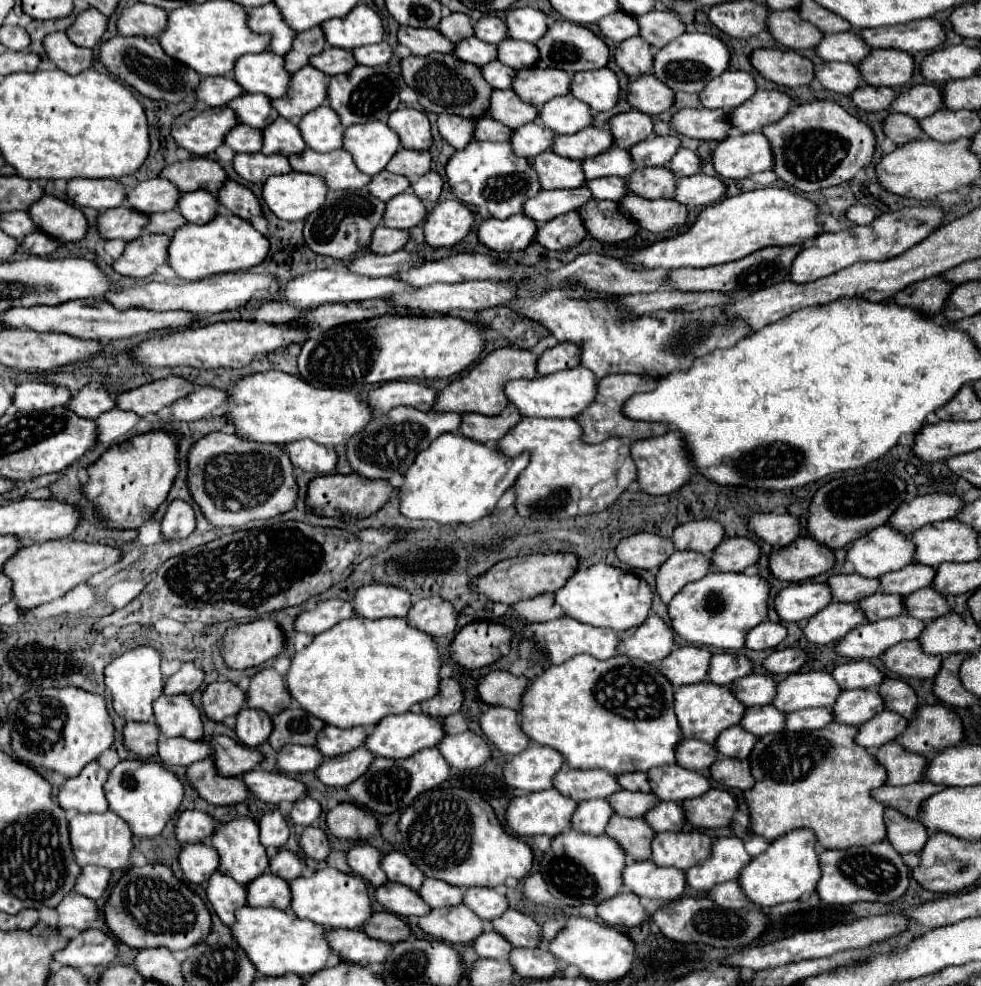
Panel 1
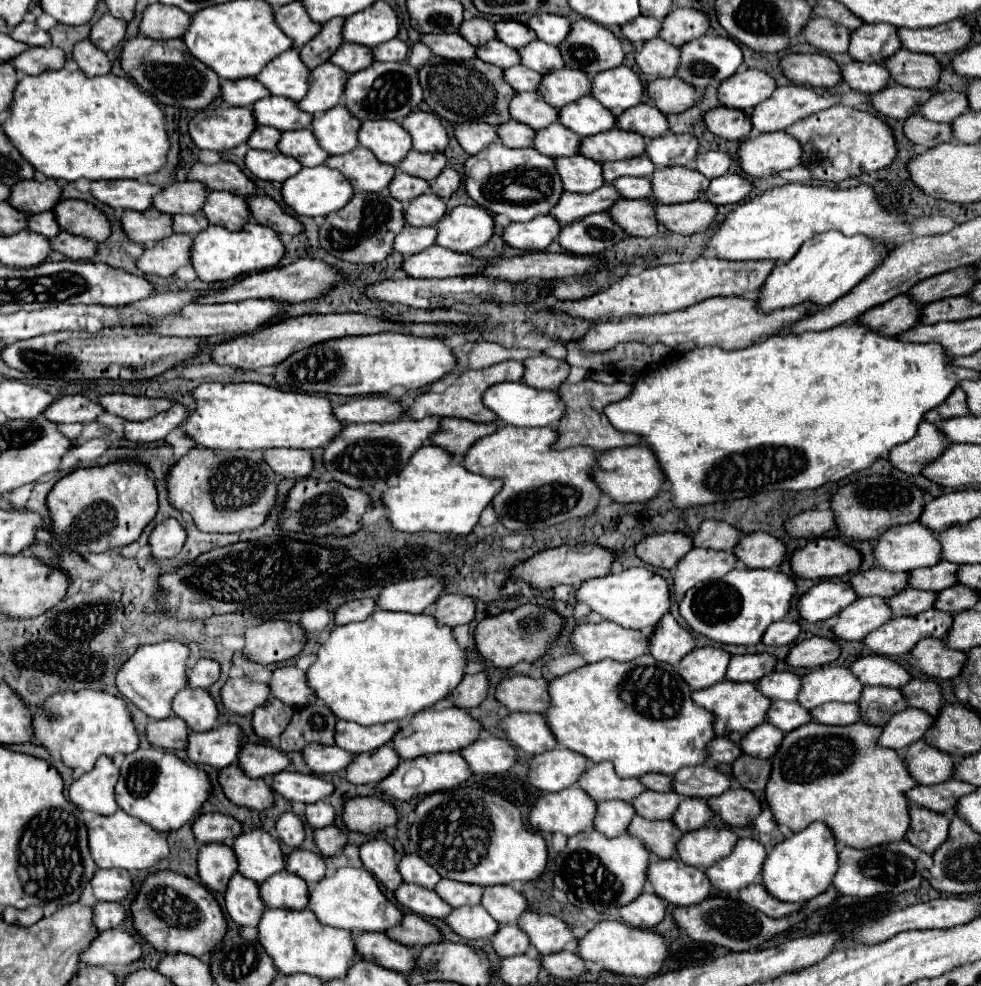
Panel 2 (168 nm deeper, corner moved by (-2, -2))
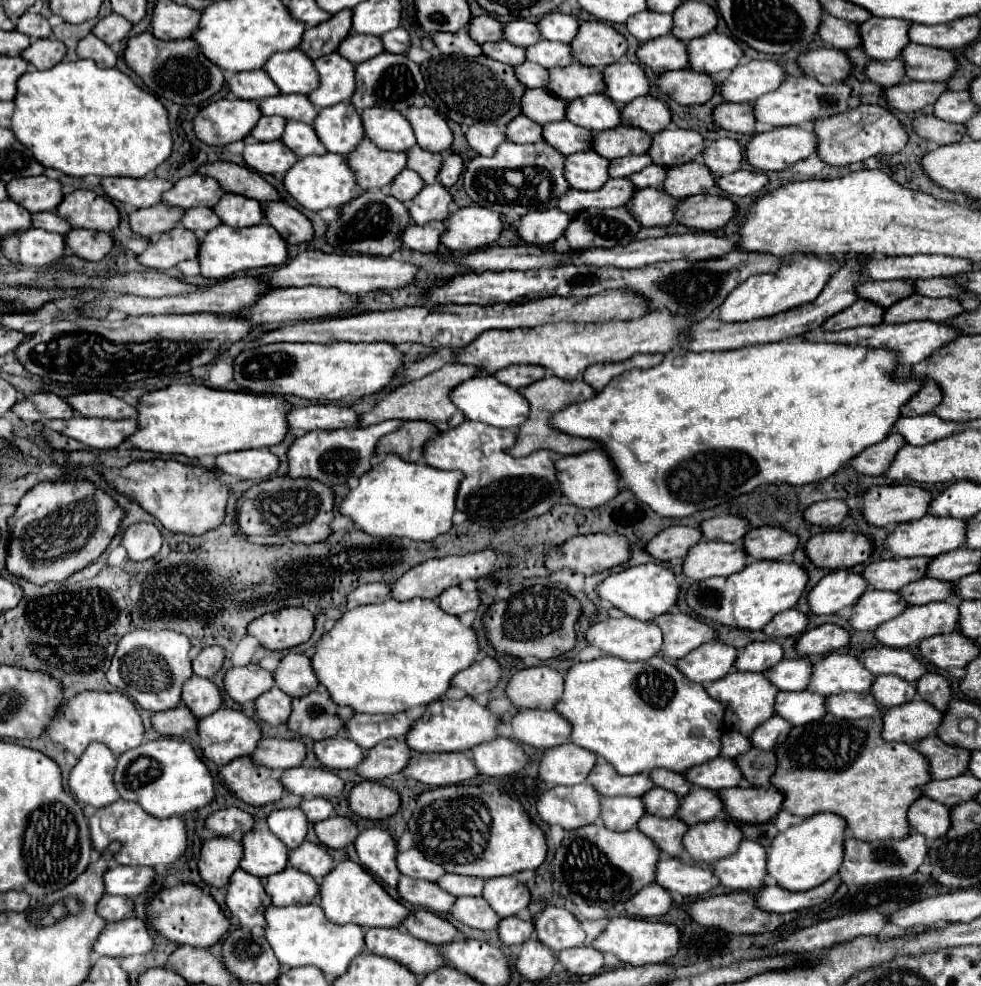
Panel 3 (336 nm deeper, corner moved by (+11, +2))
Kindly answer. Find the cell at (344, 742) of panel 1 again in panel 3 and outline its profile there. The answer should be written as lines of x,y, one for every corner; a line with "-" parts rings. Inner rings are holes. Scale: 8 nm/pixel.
405,712
399,714
355,714
347,724
347,736
361,744
363,748
373,748
375,744
389,738
405,738
411,730
413,720

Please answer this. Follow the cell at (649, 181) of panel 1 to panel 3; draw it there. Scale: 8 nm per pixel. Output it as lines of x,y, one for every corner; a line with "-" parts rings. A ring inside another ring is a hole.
699,160
669,168
667,178
663,182
663,190
675,198
687,198
687,196
711,192
713,188
715,188
715,176

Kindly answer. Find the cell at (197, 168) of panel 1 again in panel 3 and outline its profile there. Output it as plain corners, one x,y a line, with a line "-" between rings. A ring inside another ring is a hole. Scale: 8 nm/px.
213,162
201,166
199,174
213,176
215,180
219,180
225,192
255,198
259,202
281,200
279,192
267,180
263,180
255,170
247,166
237,166
233,162

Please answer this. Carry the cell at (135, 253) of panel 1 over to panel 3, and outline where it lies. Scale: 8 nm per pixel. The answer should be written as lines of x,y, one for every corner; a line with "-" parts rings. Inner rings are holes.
177,226
167,234
161,234
157,240
149,244
149,248
137,256
139,264
155,268
155,270
169,270
183,260
193,260
199,254
199,238
187,230
185,226

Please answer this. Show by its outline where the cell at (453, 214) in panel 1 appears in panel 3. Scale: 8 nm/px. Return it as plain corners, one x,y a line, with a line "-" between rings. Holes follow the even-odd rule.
469,206
455,210
449,220
449,232
441,236
443,246
457,252
473,252
497,242
503,230
501,216
489,208

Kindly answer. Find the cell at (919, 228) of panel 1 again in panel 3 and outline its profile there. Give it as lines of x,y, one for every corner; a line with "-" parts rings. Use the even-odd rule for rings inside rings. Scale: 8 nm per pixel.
793,256
791,260
785,262
785,268
781,268
781,272
769,274
769,276
753,276
753,280
745,280
745,284
739,284
721,304
719,320
721,322
749,322
749,320
775,316
785,310
809,304
821,294
825,282
837,270
839,268
833,268
829,260
821,260
819,256

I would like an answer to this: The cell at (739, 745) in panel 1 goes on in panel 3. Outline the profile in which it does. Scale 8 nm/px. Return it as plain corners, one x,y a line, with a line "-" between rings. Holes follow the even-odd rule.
773,716
751,734
753,746
761,748
761,750
773,750
781,738
789,736
791,728
793,728
793,724
789,720
785,720
781,716

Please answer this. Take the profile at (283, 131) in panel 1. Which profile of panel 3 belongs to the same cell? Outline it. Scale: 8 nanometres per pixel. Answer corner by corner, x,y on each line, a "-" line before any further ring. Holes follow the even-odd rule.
297,120
287,122
287,128
285,128
281,140
301,158
309,156
309,154
325,154
327,152
327,148
317,138
313,126
305,124
305,122
297,122

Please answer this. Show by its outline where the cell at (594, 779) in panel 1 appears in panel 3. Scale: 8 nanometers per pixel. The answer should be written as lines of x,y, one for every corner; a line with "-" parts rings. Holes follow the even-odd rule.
607,760
597,762
597,768
593,768
587,782
593,784
603,796
643,796
645,792
655,788
647,772
621,776

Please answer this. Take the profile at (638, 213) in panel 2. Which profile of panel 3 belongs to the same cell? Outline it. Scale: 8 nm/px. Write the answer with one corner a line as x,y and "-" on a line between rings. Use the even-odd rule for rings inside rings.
641,188
633,194
627,208
643,226
669,226
675,218
679,198
669,196
659,188

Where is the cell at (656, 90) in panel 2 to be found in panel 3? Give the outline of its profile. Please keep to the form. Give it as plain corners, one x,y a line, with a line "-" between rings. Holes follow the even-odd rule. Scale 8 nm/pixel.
687,68
661,74
659,88
667,96
671,96
677,104
683,104
683,106
705,104
715,94
715,82
709,74
689,72

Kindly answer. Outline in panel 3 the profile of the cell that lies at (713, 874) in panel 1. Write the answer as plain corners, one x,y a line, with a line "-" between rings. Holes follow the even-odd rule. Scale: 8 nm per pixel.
743,840
741,848
733,854
727,856
719,862
713,864
713,868
717,868
717,876
721,876
721,884
731,888
731,890
757,890
765,884
767,878
767,852
759,842
753,840

